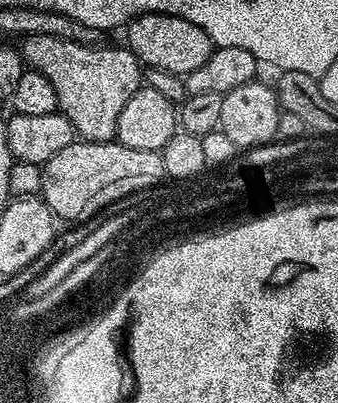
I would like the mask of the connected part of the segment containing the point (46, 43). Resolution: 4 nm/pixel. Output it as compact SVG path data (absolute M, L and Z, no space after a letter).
M35 36L22 37L19 49L25 58L28 69L43 72L47 80L51 80L55 88L55 96L59 96L58 111L67 116L73 125L73 133L78 139L86 142L111 142L117 137L117 125L119 124L119 112L127 105L127 100L135 91L143 85L143 66L137 57L127 48L121 50L117 46L102 44L100 46L88 46L87 44L75 44L75 40L59 40L59 36Z

